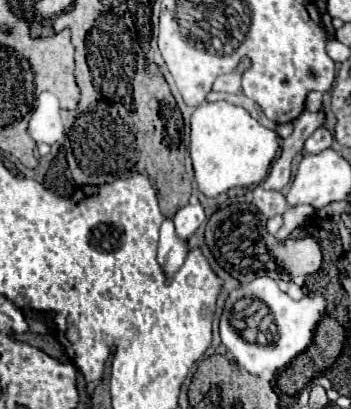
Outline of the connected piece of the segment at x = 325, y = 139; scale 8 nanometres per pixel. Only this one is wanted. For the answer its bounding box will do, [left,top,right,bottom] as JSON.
[304,126,334,154]

